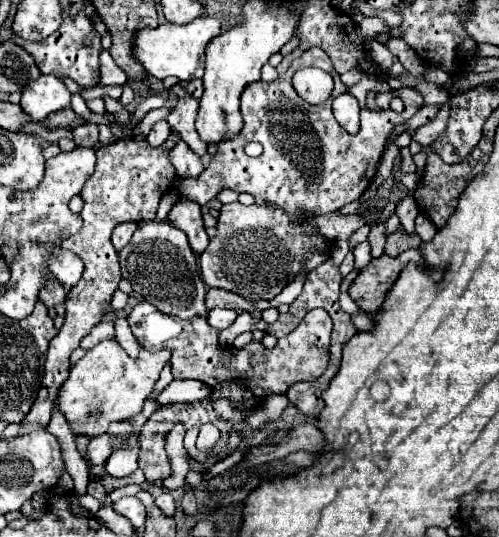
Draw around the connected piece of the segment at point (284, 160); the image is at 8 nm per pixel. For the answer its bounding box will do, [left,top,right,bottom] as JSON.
[179,48,411,216]

